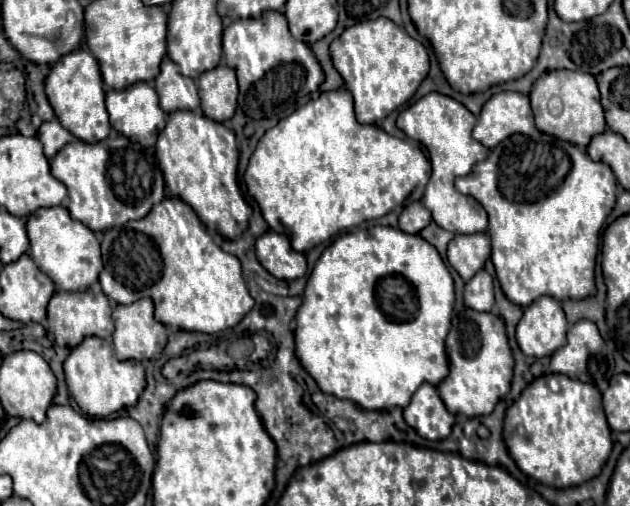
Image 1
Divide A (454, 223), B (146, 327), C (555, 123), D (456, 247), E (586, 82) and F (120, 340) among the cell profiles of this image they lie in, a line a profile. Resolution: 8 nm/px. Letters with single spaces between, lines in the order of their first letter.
A
B F
C E
D

